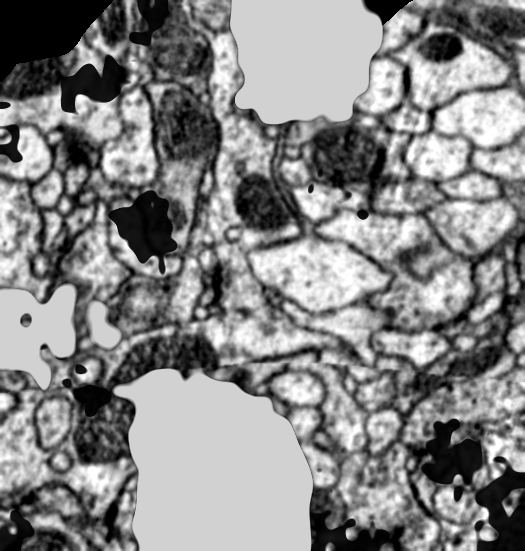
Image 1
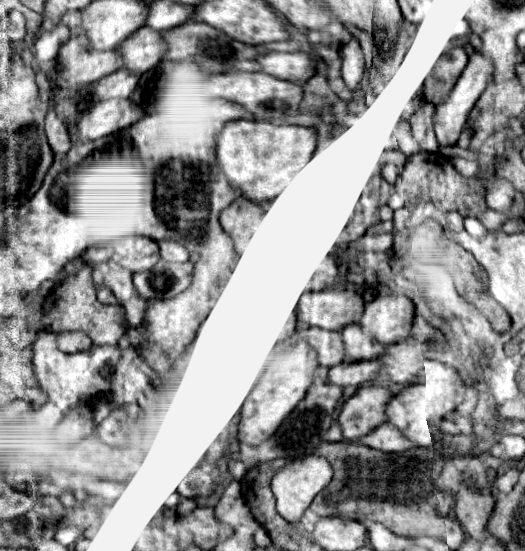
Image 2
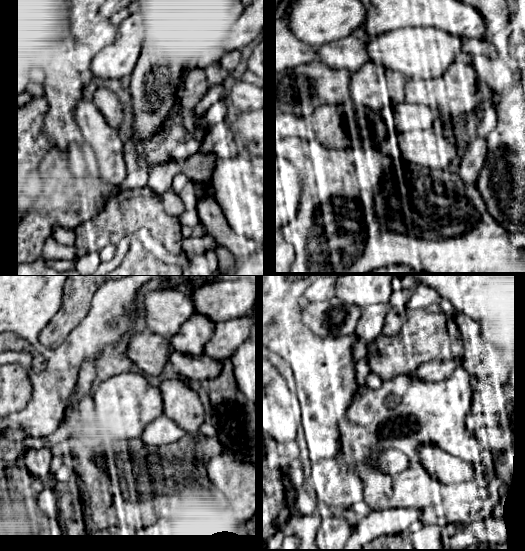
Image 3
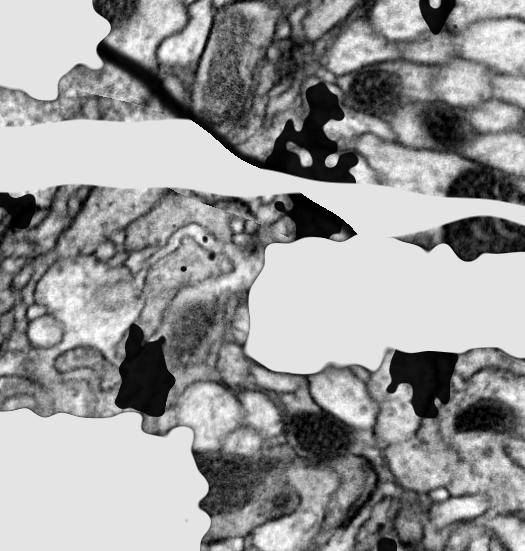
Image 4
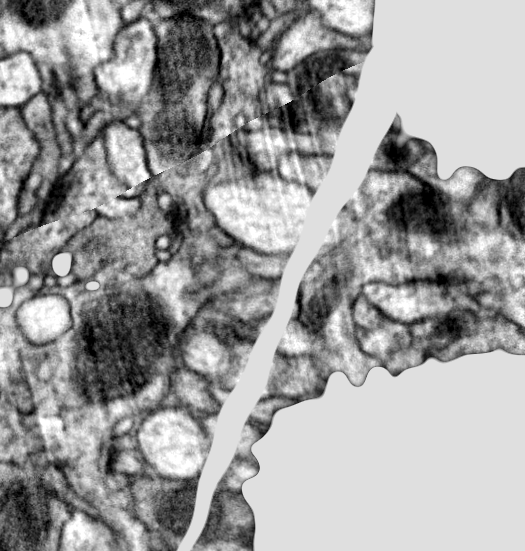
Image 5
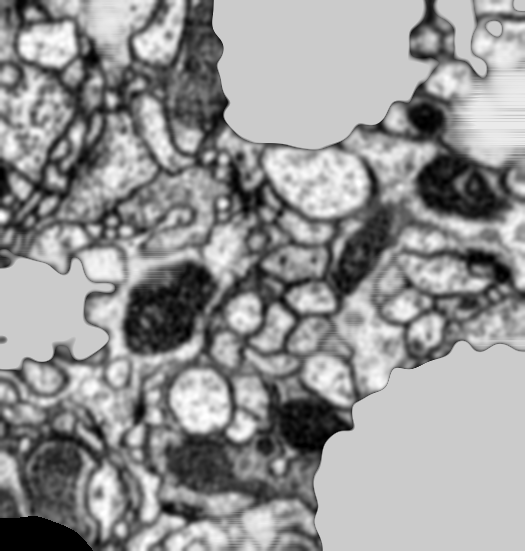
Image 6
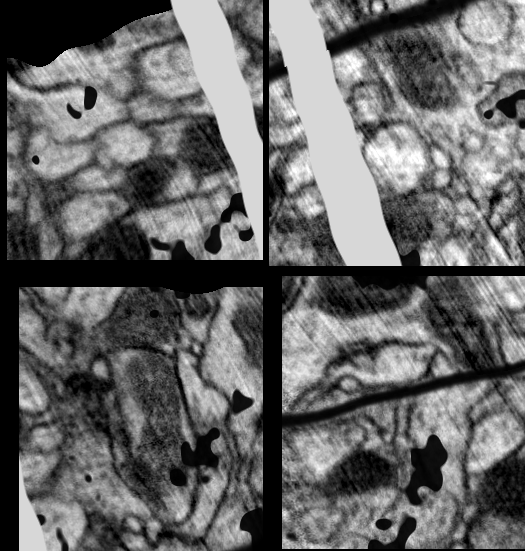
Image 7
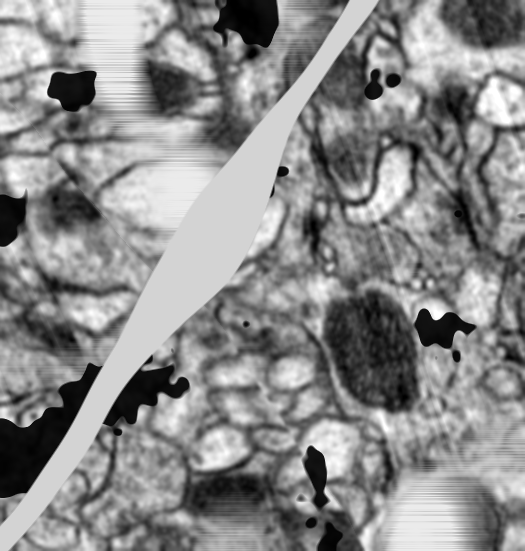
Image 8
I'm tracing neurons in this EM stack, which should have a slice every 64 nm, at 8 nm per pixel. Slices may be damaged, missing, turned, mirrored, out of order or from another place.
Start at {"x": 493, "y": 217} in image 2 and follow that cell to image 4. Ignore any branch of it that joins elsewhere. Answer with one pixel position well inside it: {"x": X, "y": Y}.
{"x": 105, "y": 251}

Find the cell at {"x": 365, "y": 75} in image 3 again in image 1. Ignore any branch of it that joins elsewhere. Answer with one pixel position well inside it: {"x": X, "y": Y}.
{"x": 430, "y": 157}

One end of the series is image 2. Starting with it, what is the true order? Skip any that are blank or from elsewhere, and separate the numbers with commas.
2, 3, 4, 7, 6, 5, 8, 1

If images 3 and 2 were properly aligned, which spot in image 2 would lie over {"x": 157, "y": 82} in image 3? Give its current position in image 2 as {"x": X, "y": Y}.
{"x": 382, "y": 33}

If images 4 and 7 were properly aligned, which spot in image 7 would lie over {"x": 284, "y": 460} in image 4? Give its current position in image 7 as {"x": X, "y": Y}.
{"x": 284, "y": 224}

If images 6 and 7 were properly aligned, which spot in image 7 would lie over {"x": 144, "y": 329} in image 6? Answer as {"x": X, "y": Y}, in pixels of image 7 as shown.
{"x": 442, "y": 86}

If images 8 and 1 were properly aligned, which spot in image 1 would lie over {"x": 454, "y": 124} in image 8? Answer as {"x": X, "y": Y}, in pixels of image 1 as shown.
{"x": 69, "y": 175}

